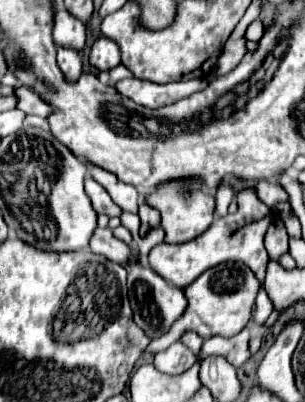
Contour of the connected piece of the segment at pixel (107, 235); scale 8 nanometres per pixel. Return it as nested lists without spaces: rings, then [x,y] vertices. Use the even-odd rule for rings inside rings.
[[[96,228],[90,238],[90,250],[94,254],[104,254],[108,260],[114,260],[118,264],[126,266],[126,260],[130,260],[132,248],[128,248],[122,240],[118,240],[110,228]]]

